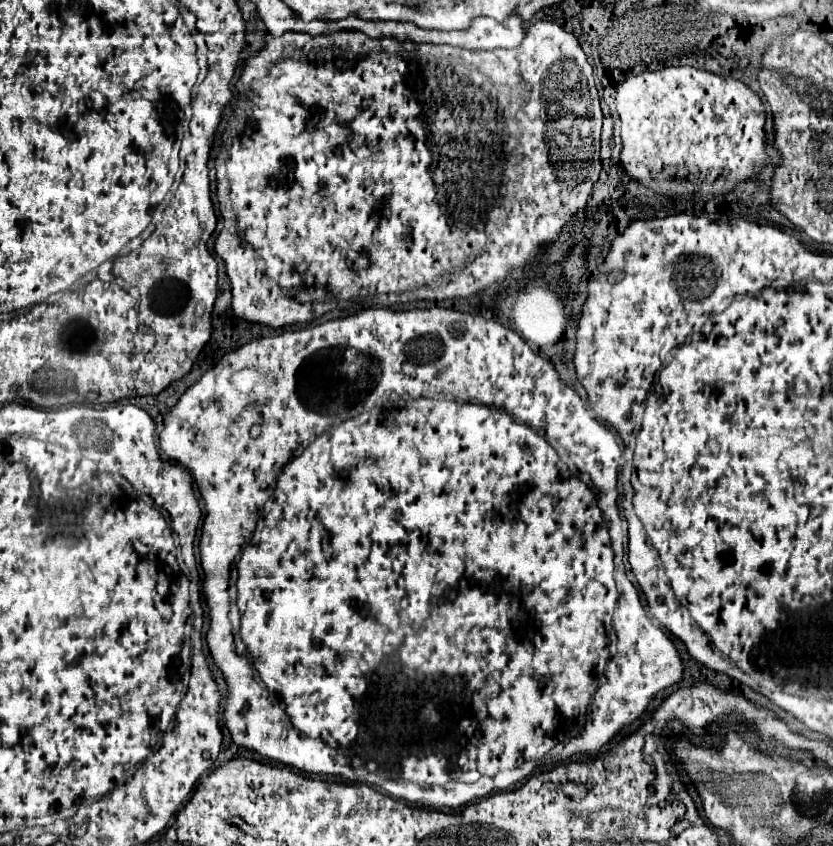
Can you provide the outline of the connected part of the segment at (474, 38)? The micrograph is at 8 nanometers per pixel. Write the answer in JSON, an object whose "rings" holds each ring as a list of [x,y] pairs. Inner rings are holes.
{"rings":[[[480,16],[472,22],[472,26],[468,30],[462,30],[462,32],[420,30],[414,24],[398,22],[398,40],[400,42],[410,40],[410,42],[416,42],[416,44],[450,44],[450,46],[460,46],[460,48],[466,48],[466,50],[494,50],[494,48],[514,48],[522,42],[522,38],[524,38],[524,26],[522,26],[522,20],[518,16],[516,18],[510,16],[504,22]]]}

